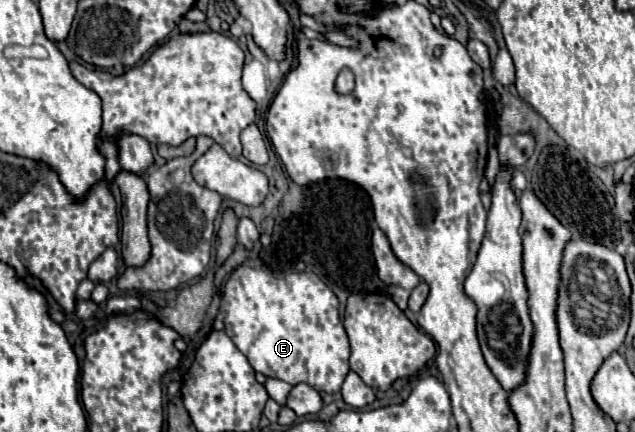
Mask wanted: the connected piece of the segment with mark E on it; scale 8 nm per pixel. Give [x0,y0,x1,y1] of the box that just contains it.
[220,265,350,395]

